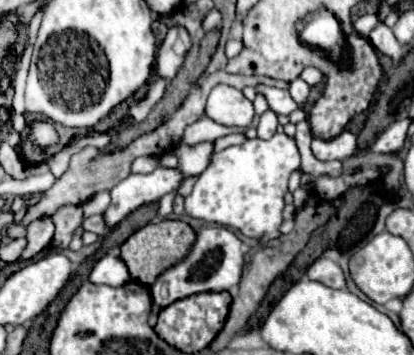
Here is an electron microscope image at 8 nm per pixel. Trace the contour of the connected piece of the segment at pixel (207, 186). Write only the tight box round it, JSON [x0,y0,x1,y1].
[187,133,301,243]

